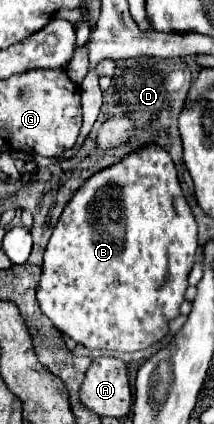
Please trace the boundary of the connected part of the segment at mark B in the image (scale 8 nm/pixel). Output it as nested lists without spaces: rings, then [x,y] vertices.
[[[146,144],[130,154],[126,154],[120,162],[98,170],[94,176],[90,176],[76,192],[74,196],[68,200],[52,236],[50,242],[46,246],[44,252],[44,266],[42,266],[42,278],[40,278],[40,286],[38,286],[38,302],[42,306],[42,312],[52,320],[52,324],[68,334],[74,342],[94,350],[94,348],[106,348],[106,350],[120,350],[120,352],[136,352],[136,350],[144,350],[150,344],[166,338],[168,328],[166,324],[176,318],[180,312],[180,304],[184,302],[184,292],[188,288],[188,274],[192,270],[192,264],[196,260],[196,250],[198,250],[198,232],[196,232],[196,220],[192,216],[192,210],[182,194],[180,182],[178,182],[178,172],[176,172],[176,164],[172,162],[170,154],[160,148],[158,144]]]

